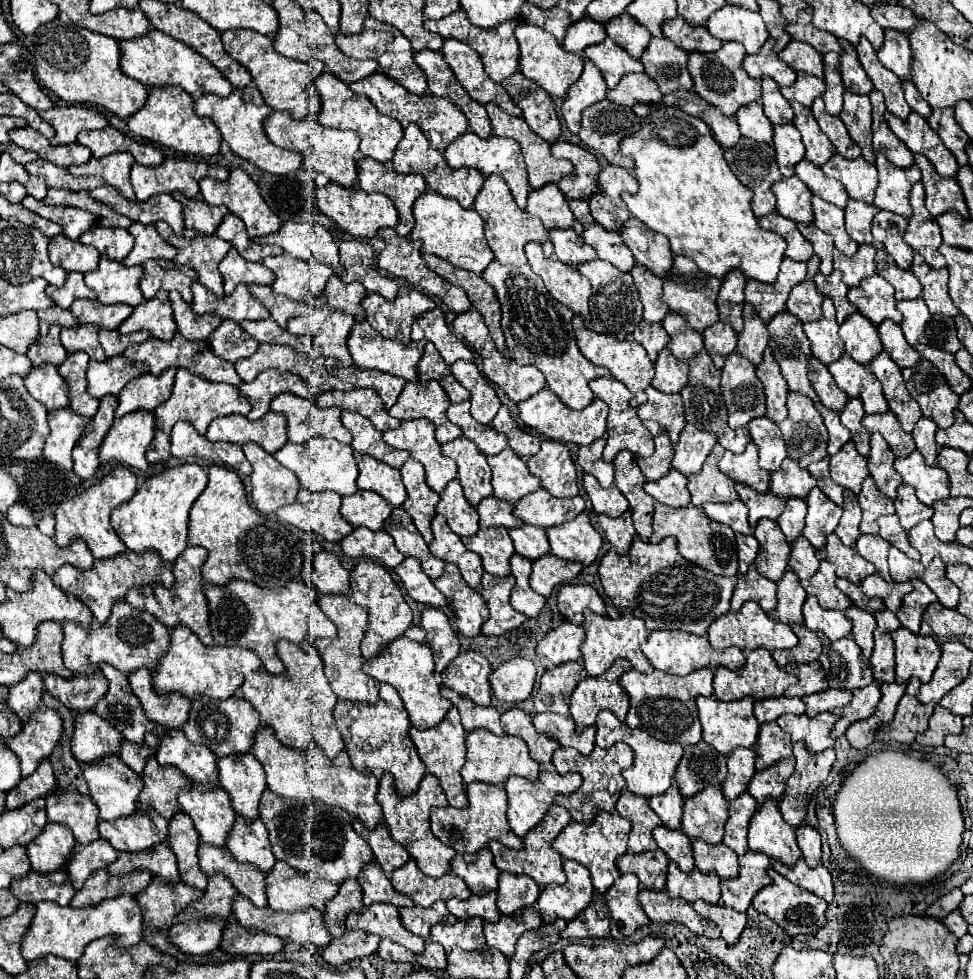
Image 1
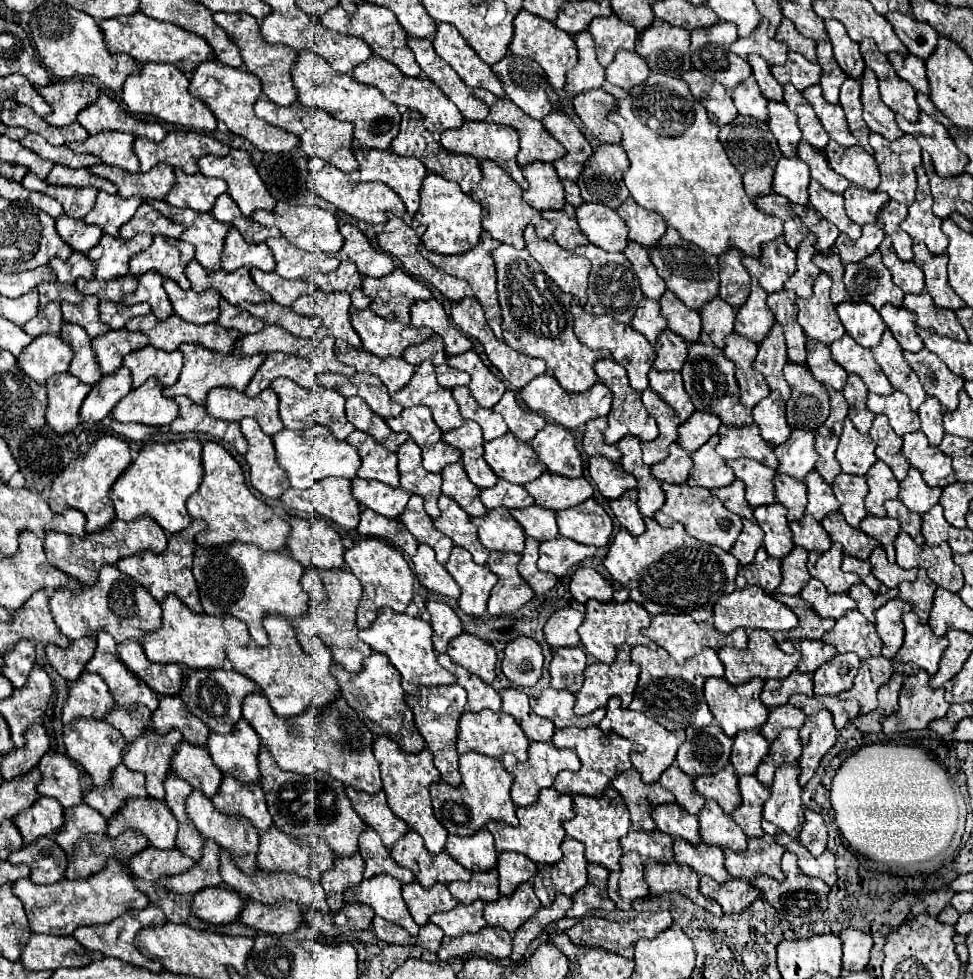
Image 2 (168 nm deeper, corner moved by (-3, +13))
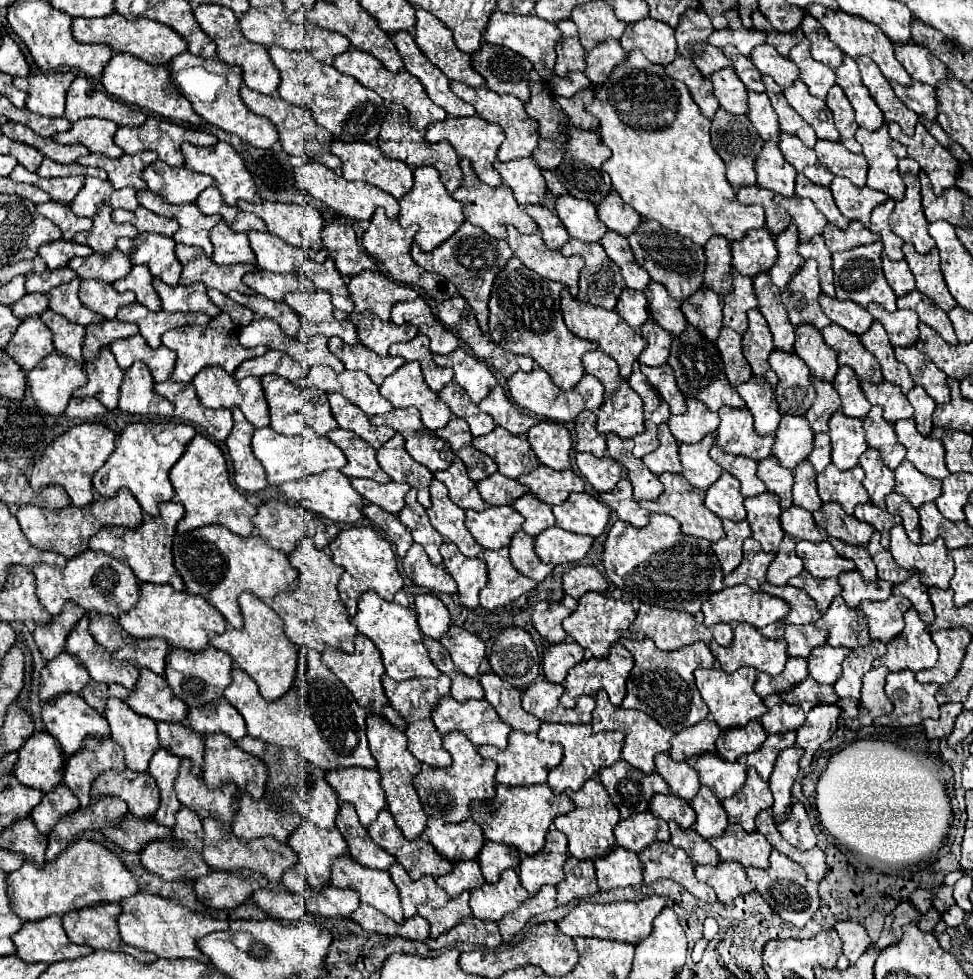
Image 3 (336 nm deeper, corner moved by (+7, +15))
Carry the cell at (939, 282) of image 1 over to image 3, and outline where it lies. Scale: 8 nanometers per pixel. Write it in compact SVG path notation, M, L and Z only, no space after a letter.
M904 244L904 256L916 278L916 288L934 300L944 312L950 312L956 306L956 300L948 292L944 276L940 272L938 250L932 248L928 254L918 254L912 244Z

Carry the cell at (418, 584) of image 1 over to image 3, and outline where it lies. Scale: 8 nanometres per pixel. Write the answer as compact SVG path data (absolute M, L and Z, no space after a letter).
M414 544L408 550L408 554L404 558L404 572L408 574L408 578L414 584L424 586L428 590L448 592L448 594L456 592L454 578L446 572L444 566L434 566L420 544Z

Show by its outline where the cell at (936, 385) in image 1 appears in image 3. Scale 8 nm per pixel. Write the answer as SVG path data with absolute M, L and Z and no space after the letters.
M896 348L896 358L904 362L918 386L922 386L930 398L934 398L936 404L946 404L950 402L950 390L946 386L946 374L934 364L930 364L928 356L922 356L918 348Z

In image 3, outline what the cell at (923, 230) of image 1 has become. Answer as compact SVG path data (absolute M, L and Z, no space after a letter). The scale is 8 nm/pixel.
M902 158L898 162L900 176L906 184L906 196L896 202L894 212L890 214L890 228L904 242L912 242L920 254L926 254L934 248L932 236L928 236L928 222L922 212L920 196L920 166L912 158Z

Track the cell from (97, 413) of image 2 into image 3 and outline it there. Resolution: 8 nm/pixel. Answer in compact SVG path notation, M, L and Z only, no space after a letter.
M102 348L100 356L96 356L96 360L84 362L84 370L88 374L88 382L82 388L78 388L74 392L74 396L76 398L92 396L92 398L100 400L106 408L116 408L124 372L122 372L122 368L118 368L110 348Z

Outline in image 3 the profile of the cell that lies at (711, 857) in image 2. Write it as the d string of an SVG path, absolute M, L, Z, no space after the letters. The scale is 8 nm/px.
M668 822L668 824L670 824L670 834L672 834L670 842L674 842L674 846L678 846L678 848L684 848L694 864L716 866L720 862L718 852L708 844L708 840L702 840L702 836L698 836L698 832L694 832L692 828L684 830L674 822Z

